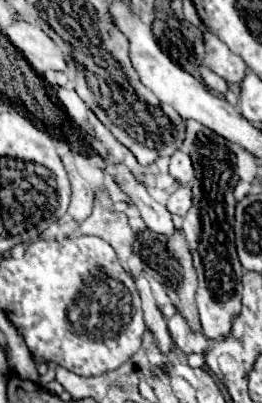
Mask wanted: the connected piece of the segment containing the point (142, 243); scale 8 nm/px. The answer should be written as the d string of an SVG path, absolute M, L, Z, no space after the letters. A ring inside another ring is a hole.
M145 229L145 231L137 233L137 241L133 243L133 251L143 259L145 271L147 271L149 275L153 275L159 283L165 285L165 289L167 289L167 293L171 295L171 299L173 299L177 311L189 321L191 329L201 331L195 300L197 273L195 267L193 267L191 251L189 251L189 245L187 245L183 233L181 233L179 229L175 229L173 235L159 235L159 233L153 233L151 229Z

